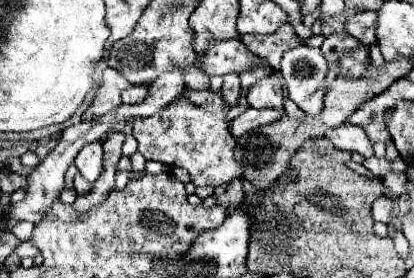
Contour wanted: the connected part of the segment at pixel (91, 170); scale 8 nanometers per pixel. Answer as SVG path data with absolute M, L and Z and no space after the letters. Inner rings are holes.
M93 141L91 145L85 145L79 155L75 157L75 165L79 173L89 181L95 183L97 177L103 171L103 147L101 141Z

